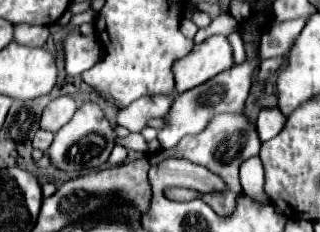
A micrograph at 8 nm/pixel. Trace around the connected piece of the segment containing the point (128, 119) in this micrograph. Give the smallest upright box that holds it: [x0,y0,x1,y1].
[117,91,177,133]

